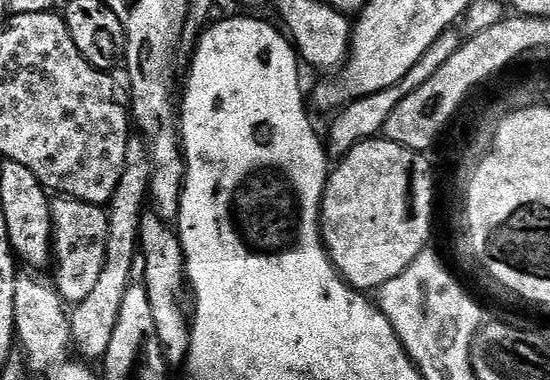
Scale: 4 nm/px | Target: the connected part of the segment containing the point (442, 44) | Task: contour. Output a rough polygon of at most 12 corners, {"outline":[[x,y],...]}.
{"outline":[[442,32],[394,84],[338,109],[330,155],[376,139],[389,114],[429,82],[460,43]]}

